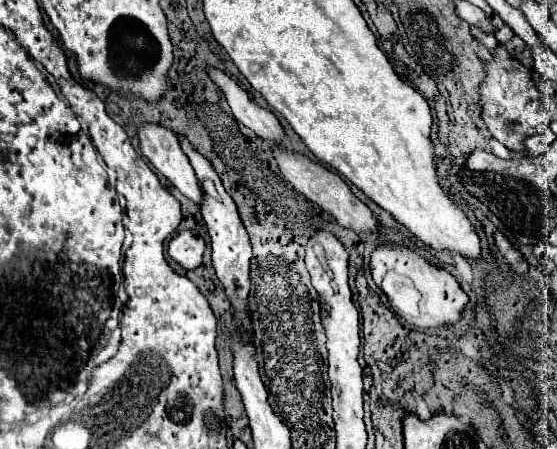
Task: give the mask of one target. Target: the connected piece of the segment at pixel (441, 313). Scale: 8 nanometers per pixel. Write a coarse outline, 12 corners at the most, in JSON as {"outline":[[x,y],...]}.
{"outline":[[378,247],[370,271],[418,329],[456,325],[470,301],[448,271],[406,247]]}

